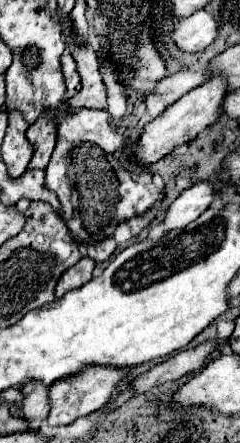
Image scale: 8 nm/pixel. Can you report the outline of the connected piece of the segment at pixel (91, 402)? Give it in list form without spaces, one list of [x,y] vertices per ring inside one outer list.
[[[91,366],[85,368],[85,372],[79,372],[79,376],[69,376],[67,380],[59,380],[59,384],[53,384],[49,390],[51,394],[51,412],[47,416],[49,426],[65,426],[75,422],[81,416],[87,416],[99,408],[103,408],[111,396],[117,384],[127,376],[129,368],[99,368]]]

